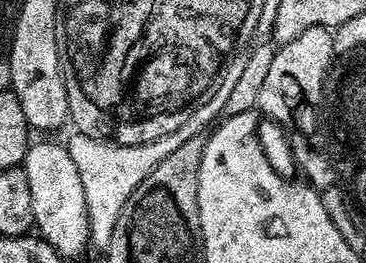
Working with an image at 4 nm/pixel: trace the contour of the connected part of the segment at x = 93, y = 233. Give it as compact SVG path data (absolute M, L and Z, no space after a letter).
M239 54L232 58L221 74L214 96L210 96L210 100L206 100L204 104L194 108L190 120L186 120L186 124L182 124L182 128L174 128L174 132L170 132L166 136L158 136L158 140L127 146L94 136L86 136L79 132L72 132L72 135L66 139L70 160L74 160L74 164L78 166L78 176L82 178L82 188L86 192L90 242L93 247L107 247L110 236L114 232L114 224L118 224L118 216L122 212L126 200L134 192L134 188L138 188L138 184L142 180L146 180L146 176L150 176L150 172L154 172L154 168L158 168L158 164L162 164L162 160L166 160L166 156L171 156L180 145L186 144L186 140L190 140L198 134L204 134L224 114L226 100L230 100L231 92L235 89L236 81L239 81L245 65L245 55Z

